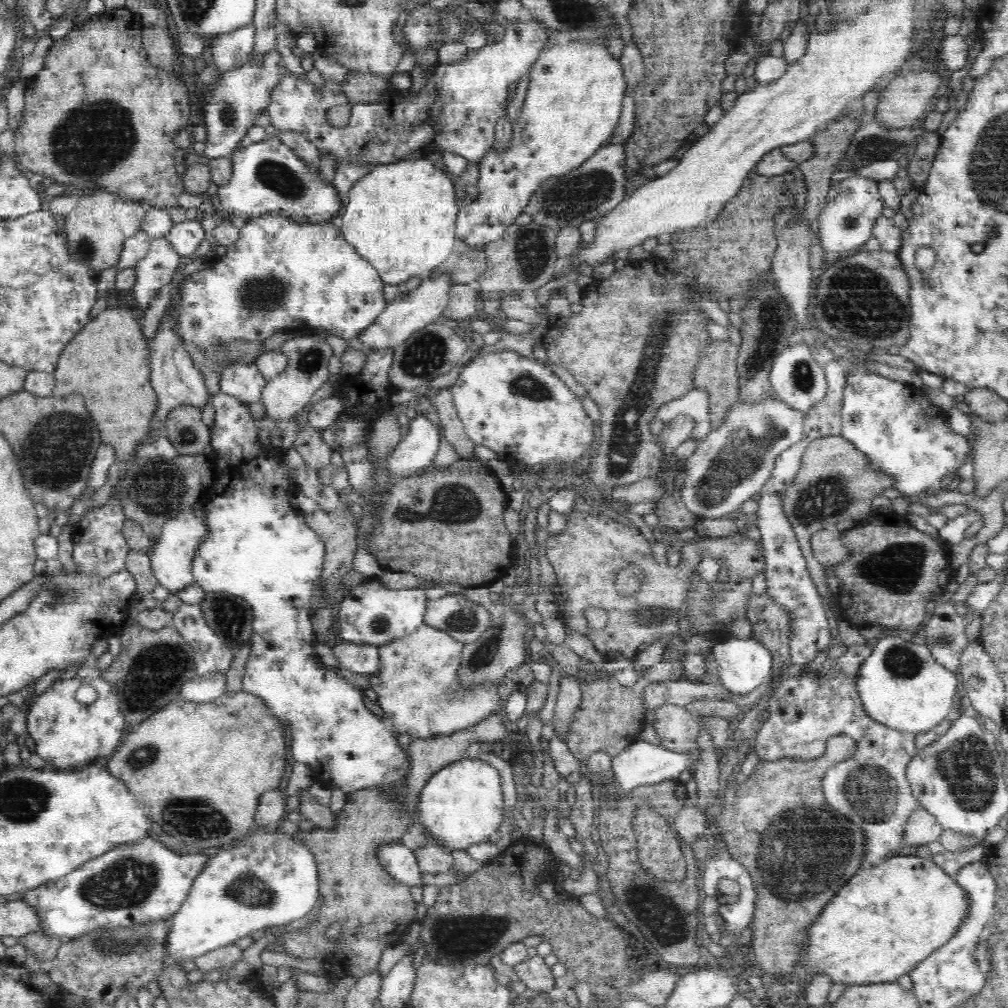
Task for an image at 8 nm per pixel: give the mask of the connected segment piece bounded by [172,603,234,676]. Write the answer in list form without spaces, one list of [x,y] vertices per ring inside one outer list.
[[[183,603],[176,612],[173,613],[172,624],[178,632],[188,641],[188,644],[195,650],[195,676],[204,674],[216,674],[216,672],[228,672],[234,649],[226,646],[223,640],[215,635],[215,632],[206,624],[199,604]]]

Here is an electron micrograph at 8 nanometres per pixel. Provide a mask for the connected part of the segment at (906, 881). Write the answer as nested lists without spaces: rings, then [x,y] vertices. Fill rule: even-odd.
[[[892,856],[886,864],[880,866],[862,867],[854,874],[848,882],[834,895],[831,901],[824,907],[824,910],[812,922],[811,929],[808,930],[809,942],[803,951],[804,958],[799,958],[800,964],[804,964],[804,972],[814,976],[826,975],[832,979],[834,984],[843,984],[846,987],[863,986],[870,983],[895,982],[901,976],[909,973],[923,962],[928,956],[931,956],[936,950],[939,950],[948,940],[952,939],[964,925],[964,920],[970,914],[972,902],[970,893],[949,874],[946,874],[933,860],[926,860],[925,856],[916,858],[916,856]]]

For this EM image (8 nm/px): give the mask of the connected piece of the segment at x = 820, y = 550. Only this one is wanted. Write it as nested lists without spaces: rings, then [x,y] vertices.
[[[834,528],[816,532],[810,538],[812,554],[820,564],[832,566],[849,557],[848,549],[842,544],[841,532]]]

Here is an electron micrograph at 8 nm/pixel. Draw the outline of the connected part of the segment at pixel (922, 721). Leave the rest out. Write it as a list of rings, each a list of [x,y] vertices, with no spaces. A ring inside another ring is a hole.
[[[884,637],[876,642],[870,656],[859,670],[858,678],[859,697],[867,714],[876,722],[896,731],[907,731],[918,735],[933,730],[940,724],[956,704],[956,696],[961,694],[961,685],[958,675],[944,667],[938,659],[933,657],[930,647],[911,643],[908,638]]]

